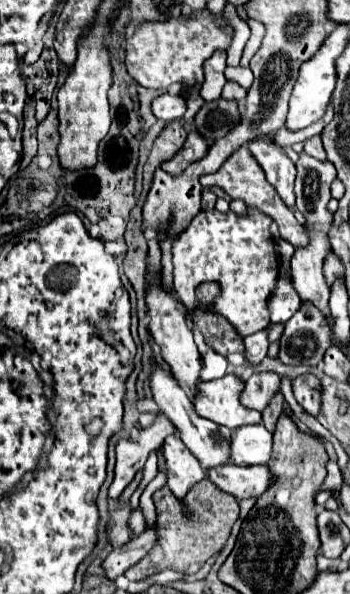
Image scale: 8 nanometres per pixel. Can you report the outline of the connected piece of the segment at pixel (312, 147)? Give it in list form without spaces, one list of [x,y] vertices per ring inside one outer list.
[[[313,136],[309,140],[305,140],[305,152],[317,160],[325,160],[325,152],[323,152],[323,144],[321,144],[321,136]]]

